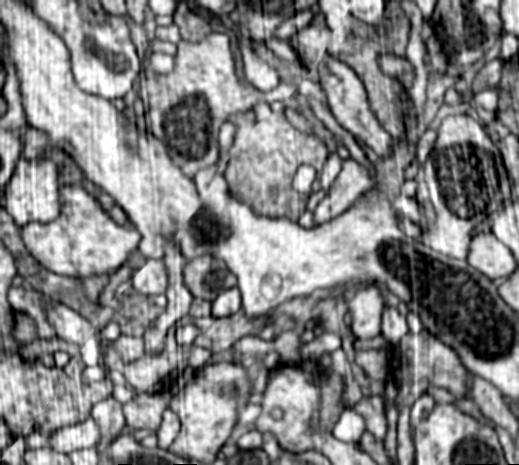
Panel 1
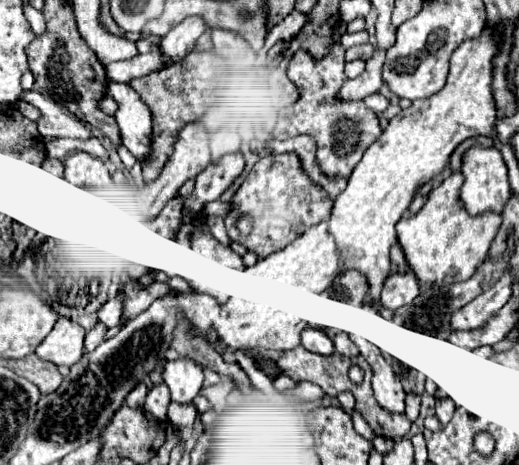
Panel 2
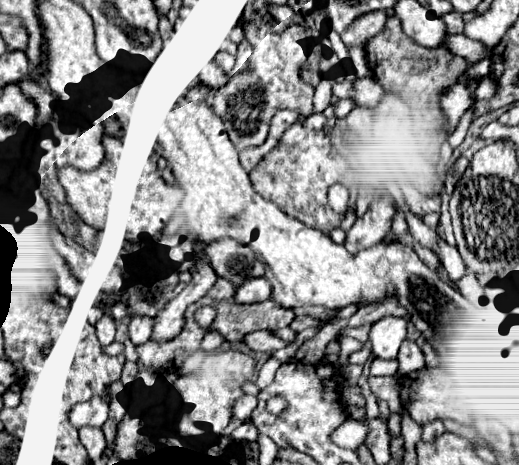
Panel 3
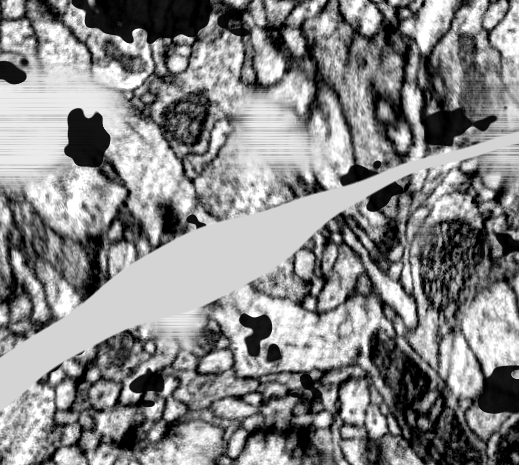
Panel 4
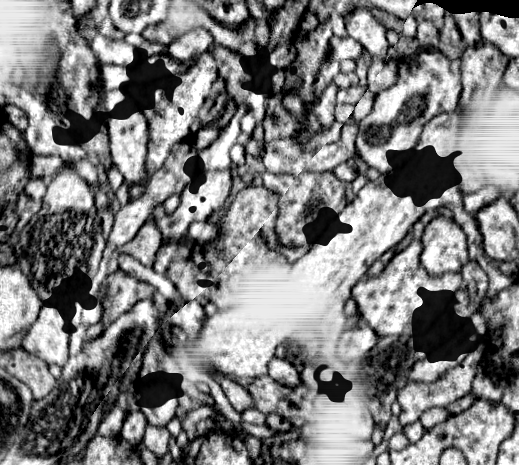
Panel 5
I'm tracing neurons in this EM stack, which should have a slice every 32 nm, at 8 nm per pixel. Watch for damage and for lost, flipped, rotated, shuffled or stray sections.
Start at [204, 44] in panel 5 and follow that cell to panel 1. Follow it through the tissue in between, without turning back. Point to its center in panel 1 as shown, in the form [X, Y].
[365, 1]

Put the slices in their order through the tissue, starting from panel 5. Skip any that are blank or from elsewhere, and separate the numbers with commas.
5, 2, 3, 4, 1

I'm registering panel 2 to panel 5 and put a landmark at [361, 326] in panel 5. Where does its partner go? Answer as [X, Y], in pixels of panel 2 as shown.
[404, 271]

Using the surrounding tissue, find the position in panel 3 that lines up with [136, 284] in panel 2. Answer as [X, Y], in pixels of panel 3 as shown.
[431, 237]

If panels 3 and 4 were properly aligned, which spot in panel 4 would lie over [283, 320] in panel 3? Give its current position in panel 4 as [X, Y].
[246, 386]

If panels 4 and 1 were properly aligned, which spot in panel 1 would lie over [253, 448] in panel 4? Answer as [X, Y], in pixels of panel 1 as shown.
[275, 384]

